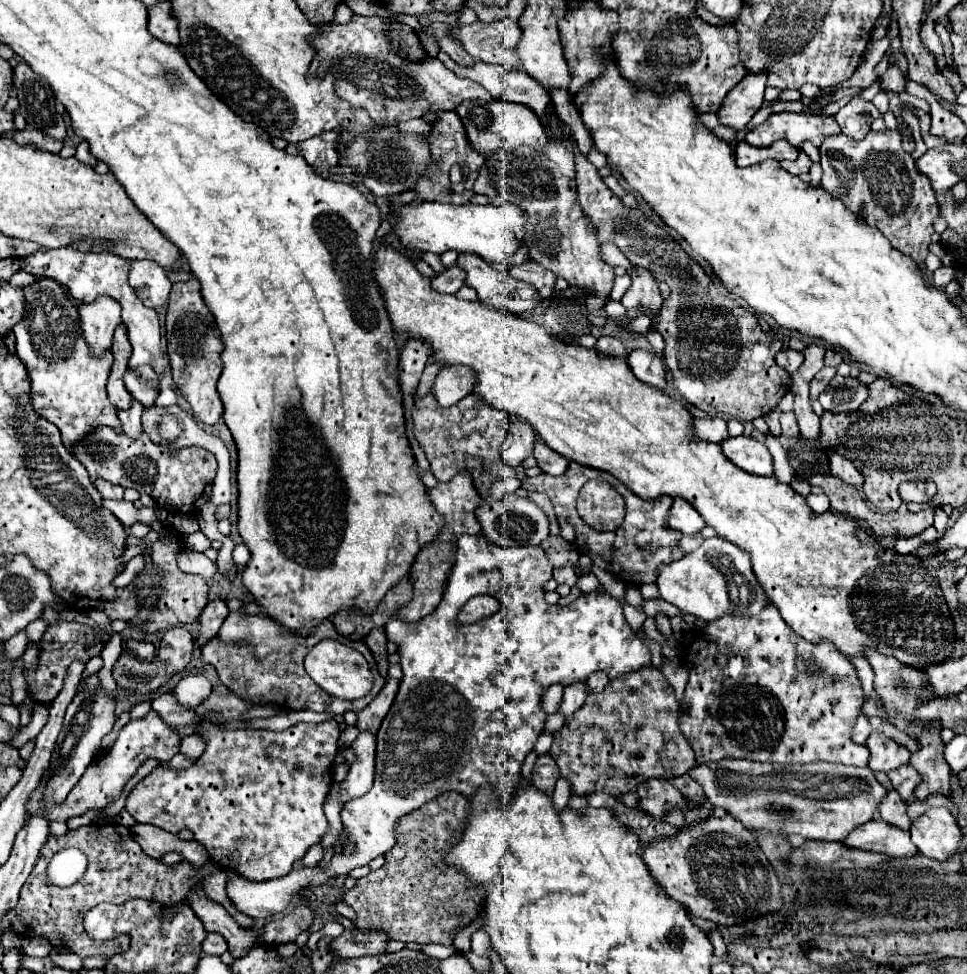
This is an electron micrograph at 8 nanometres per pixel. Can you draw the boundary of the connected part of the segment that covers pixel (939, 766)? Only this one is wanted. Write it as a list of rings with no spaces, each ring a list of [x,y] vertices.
[[[933,723],[933,731],[929,731],[929,735],[917,737],[923,749],[919,753],[913,753],[909,759],[909,765],[917,767],[917,771],[921,771],[921,777],[923,777],[921,787],[917,787],[915,791],[915,797],[919,801],[923,801],[933,793],[951,797],[951,777],[949,777],[951,771],[943,759],[943,741],[939,739],[939,733],[941,733],[941,727]]]

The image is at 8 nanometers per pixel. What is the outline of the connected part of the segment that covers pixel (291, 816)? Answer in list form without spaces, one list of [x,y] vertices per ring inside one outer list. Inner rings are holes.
[[[223,685],[215,687],[203,705],[213,709],[205,715],[199,729],[199,733],[207,739],[205,753],[193,767],[187,769],[157,767],[131,789],[125,809],[137,823],[157,825],[169,833],[189,829],[195,841],[207,849],[209,859],[217,867],[235,871],[249,881],[267,881],[287,875],[289,869],[293,869],[291,865],[327,833],[323,803],[333,785],[333,759],[339,753],[337,739],[341,733],[339,725],[337,721],[297,723],[283,733],[257,729],[227,731],[223,725],[229,725],[233,719],[243,719],[243,713],[251,705],[235,697]]]

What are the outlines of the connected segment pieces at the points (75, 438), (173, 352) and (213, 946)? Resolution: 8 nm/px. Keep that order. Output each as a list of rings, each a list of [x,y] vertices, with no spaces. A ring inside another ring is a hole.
[[[39,277],[23,289],[27,305],[21,323],[13,327],[19,359],[25,363],[33,385],[33,409],[37,415],[57,425],[65,447],[73,453],[77,443],[97,427],[113,427],[123,433],[117,409],[105,395],[105,383],[111,371],[113,355],[107,351],[101,359],[89,355],[89,347],[79,329],[79,309],[69,301],[63,287],[49,277]]]
[[[191,277],[187,283],[175,283],[167,307],[167,357],[173,367],[173,381],[179,393],[191,405],[197,421],[215,425],[223,415],[223,403],[217,395],[217,379],[223,371],[221,363],[221,335],[217,333],[215,317],[201,297],[199,281]]]
[[[209,933],[207,939],[203,941],[203,953],[207,953],[207,955],[223,955],[225,951],[227,951],[227,943],[217,933]]]

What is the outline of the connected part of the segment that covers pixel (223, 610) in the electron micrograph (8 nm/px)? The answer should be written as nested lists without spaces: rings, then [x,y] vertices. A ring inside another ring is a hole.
[[[213,599],[207,603],[207,607],[203,609],[201,617],[199,617],[199,643],[205,645],[209,639],[213,639],[213,635],[217,635],[221,623],[227,619],[227,607],[223,599]]]

